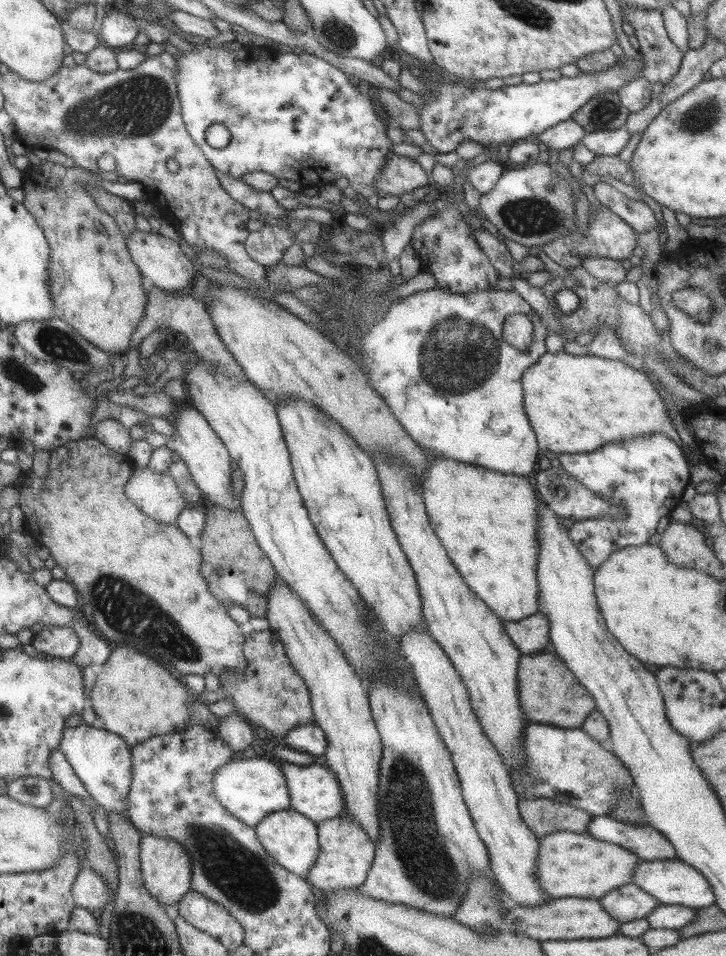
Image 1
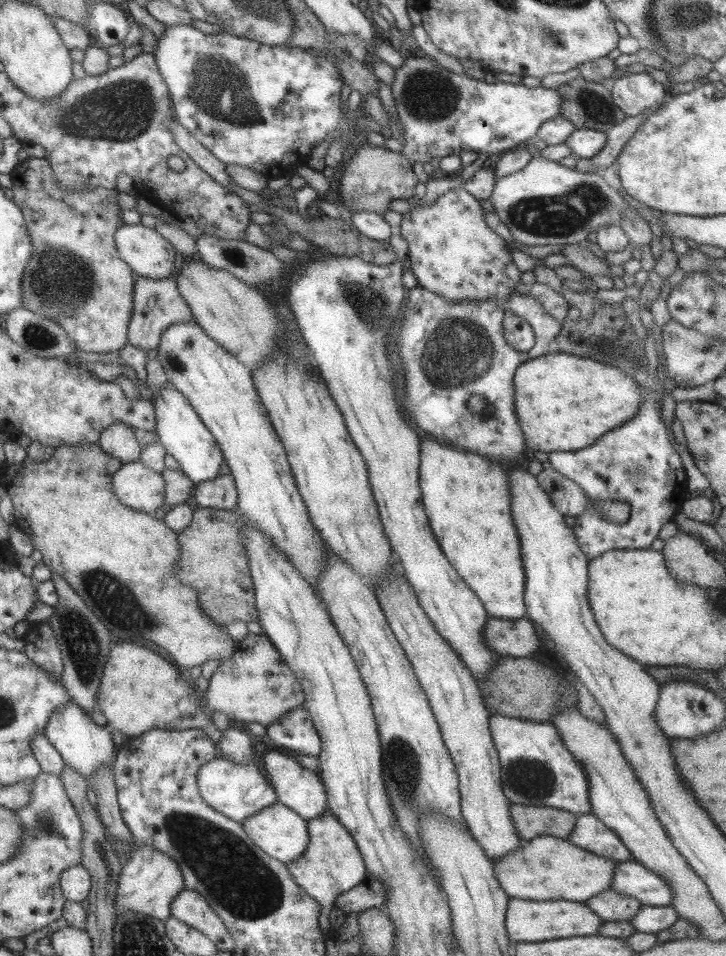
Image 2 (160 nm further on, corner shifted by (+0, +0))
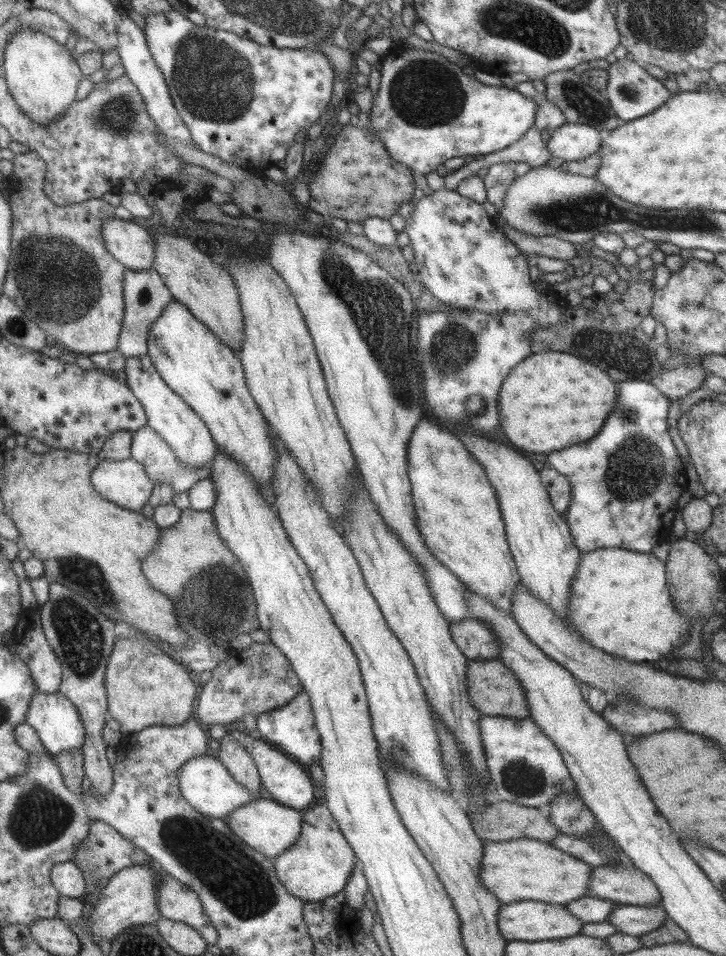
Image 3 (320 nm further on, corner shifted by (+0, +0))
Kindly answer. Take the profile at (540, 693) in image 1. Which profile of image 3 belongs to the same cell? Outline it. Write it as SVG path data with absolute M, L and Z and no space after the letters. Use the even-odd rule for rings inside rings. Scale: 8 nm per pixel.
M499 659L468 660L465 676L470 705L481 715L518 719L528 716L525 695L520 684L515 680L512 670L506 668Z

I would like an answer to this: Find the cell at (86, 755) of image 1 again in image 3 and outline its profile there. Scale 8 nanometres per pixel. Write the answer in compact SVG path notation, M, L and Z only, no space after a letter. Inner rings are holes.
M58 690L52 693L35 691L28 700L24 723L35 730L44 749L55 756L62 750L79 749L84 739L83 725L77 709Z

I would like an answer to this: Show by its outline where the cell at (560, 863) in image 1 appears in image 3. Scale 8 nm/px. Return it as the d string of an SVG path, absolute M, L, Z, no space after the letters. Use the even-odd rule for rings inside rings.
M527 838L483 844L478 870L480 883L500 904L525 900L566 905L588 894L591 866L577 860L547 842Z

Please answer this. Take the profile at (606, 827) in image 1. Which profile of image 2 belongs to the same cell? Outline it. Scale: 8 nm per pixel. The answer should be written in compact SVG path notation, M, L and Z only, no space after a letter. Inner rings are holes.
M590 812L577 817L575 828L571 830L566 840L591 854L609 860L623 862L631 860L630 852L616 837L616 834L597 821L597 818Z

